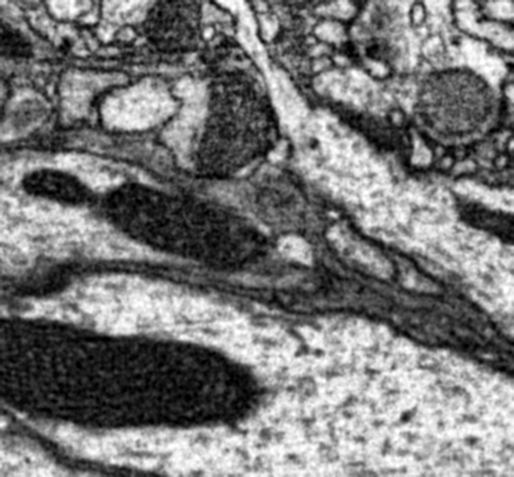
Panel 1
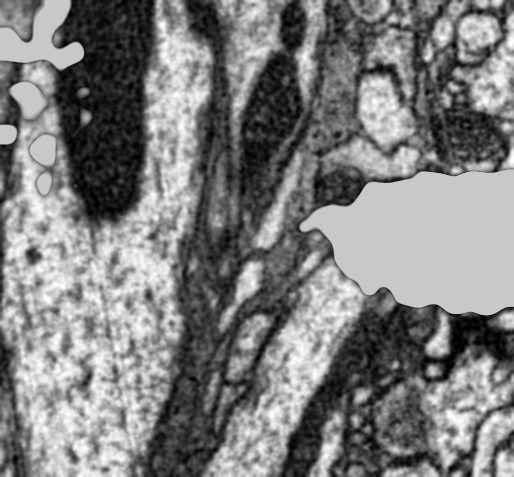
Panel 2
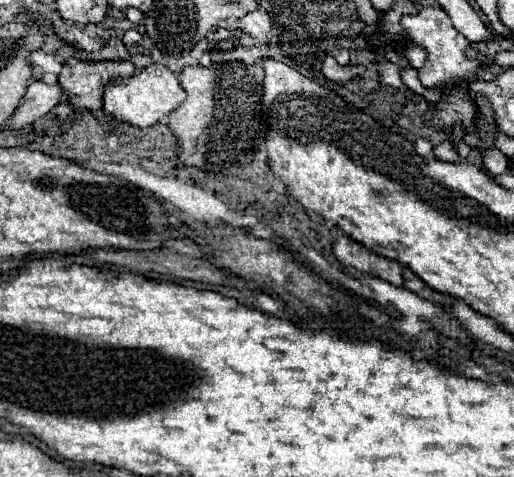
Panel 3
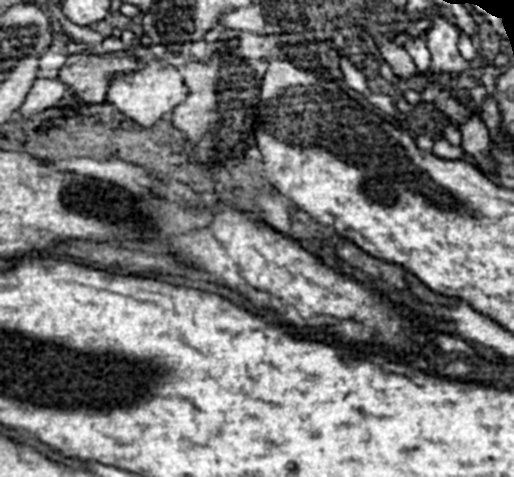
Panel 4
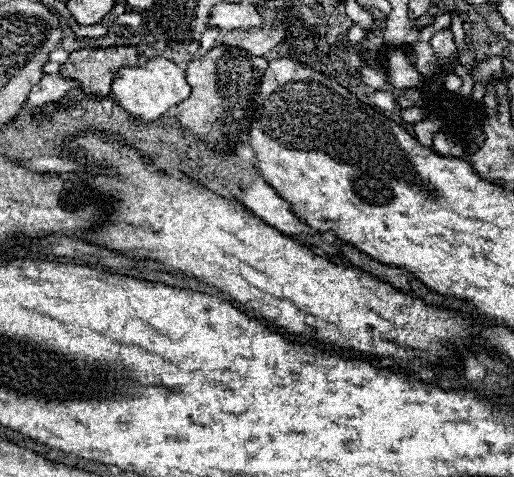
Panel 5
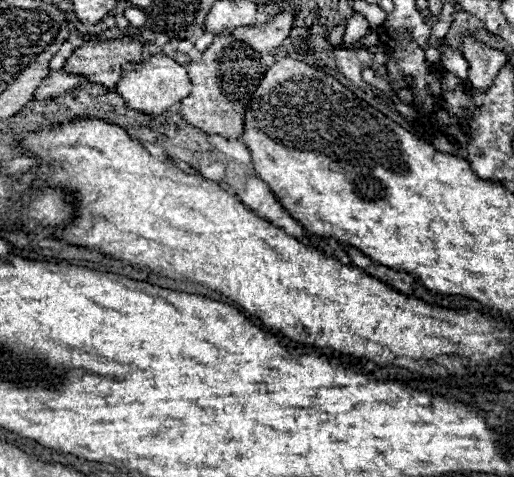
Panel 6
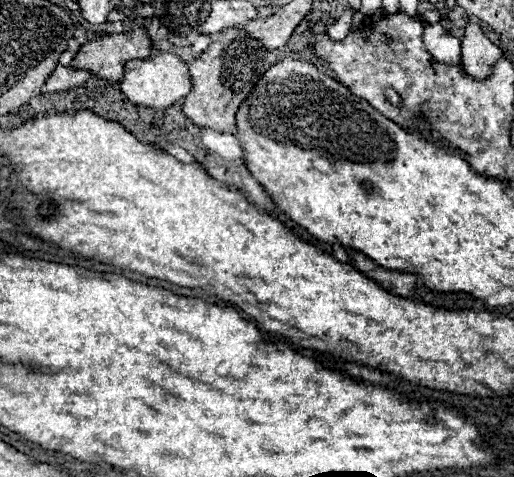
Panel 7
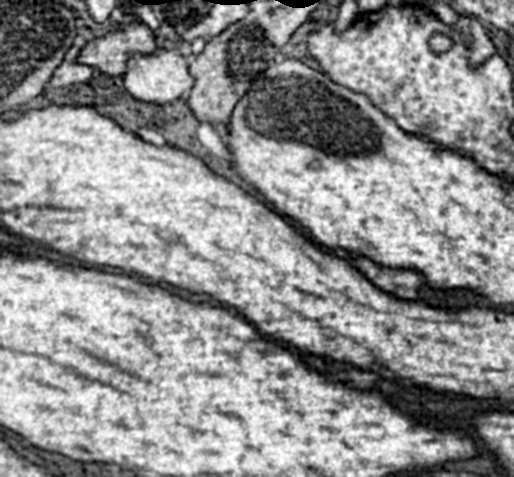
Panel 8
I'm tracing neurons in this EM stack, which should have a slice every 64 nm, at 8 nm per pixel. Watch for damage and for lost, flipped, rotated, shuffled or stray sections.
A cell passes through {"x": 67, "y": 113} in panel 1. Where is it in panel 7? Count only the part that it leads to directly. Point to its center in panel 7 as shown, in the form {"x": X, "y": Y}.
{"x": 106, "y": 57}

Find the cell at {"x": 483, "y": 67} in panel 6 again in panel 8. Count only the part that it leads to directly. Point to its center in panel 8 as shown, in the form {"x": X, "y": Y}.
{"x": 482, "y": 49}

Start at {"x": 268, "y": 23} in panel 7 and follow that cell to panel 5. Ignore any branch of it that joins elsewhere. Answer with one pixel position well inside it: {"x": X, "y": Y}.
{"x": 259, "y": 42}

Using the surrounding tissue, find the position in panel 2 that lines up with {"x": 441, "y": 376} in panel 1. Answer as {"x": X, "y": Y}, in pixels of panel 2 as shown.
{"x": 137, "y": 434}

